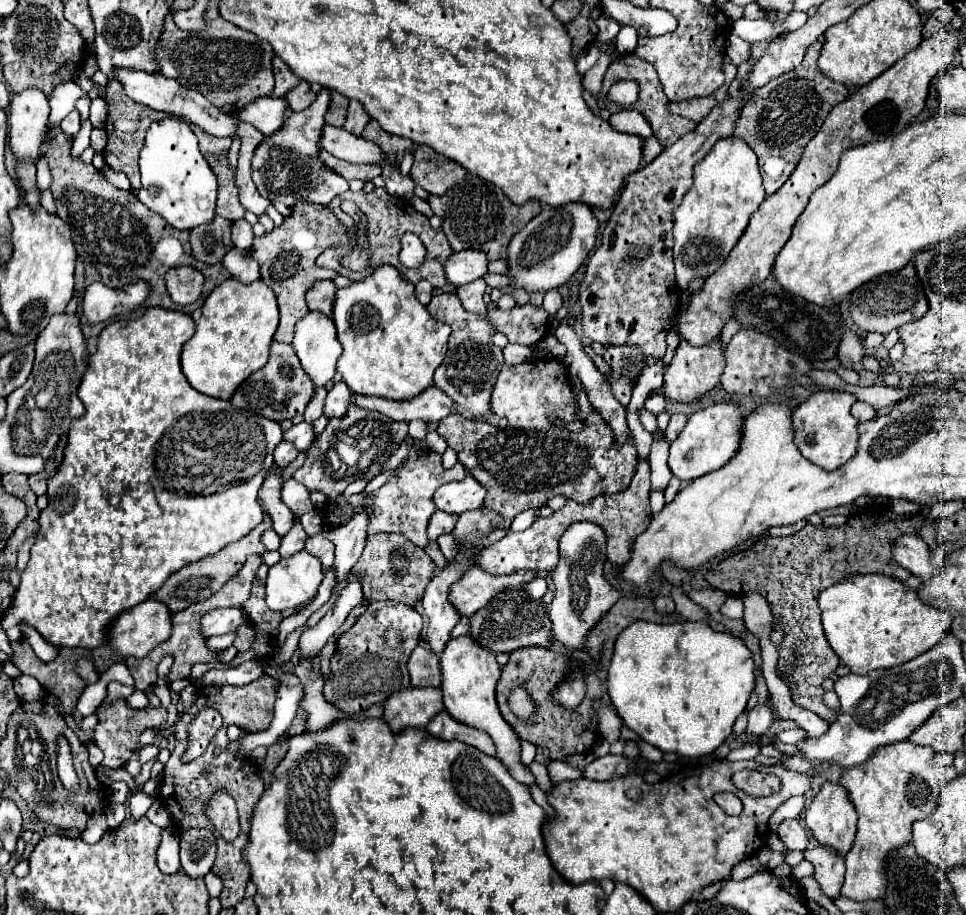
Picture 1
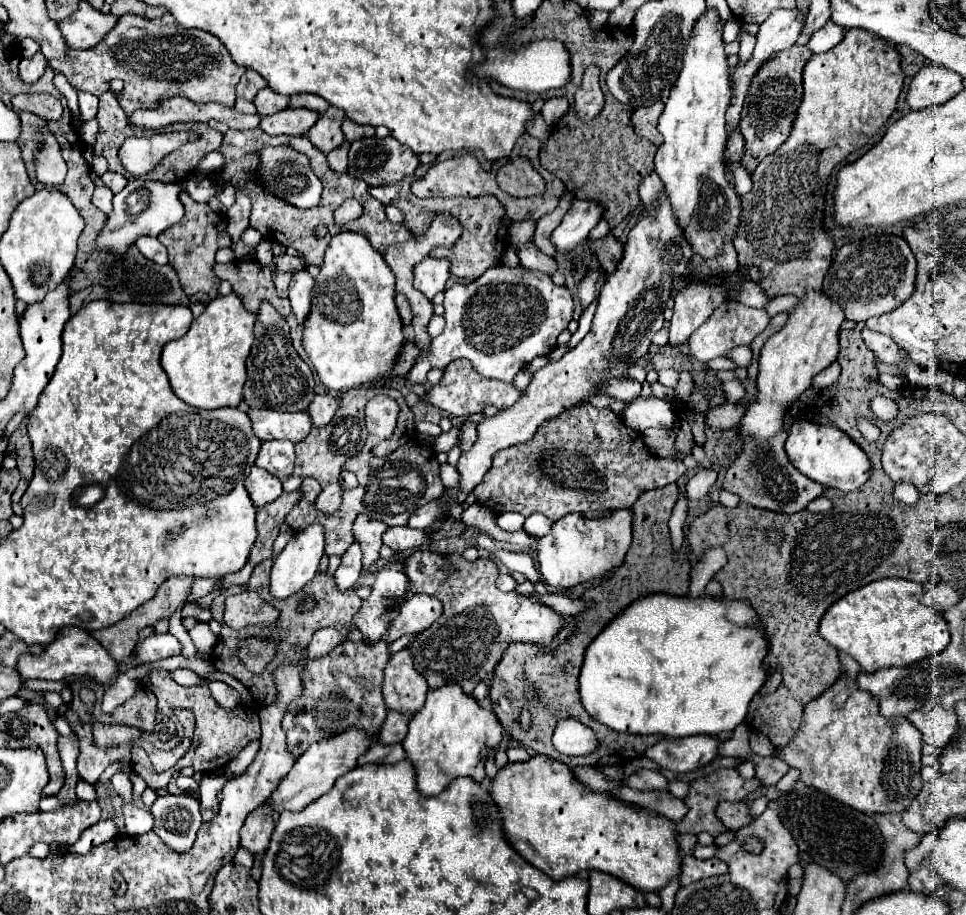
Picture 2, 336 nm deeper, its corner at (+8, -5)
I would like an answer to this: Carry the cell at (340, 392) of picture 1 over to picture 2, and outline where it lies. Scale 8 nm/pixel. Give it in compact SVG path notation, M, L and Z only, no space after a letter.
M250 408L248 410L254 436L262 442L272 438L282 438L290 442L300 442L310 432L310 416L306 412L276 412L266 408Z

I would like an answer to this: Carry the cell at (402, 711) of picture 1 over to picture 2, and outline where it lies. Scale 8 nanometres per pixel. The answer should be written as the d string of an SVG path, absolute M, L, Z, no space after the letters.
M350 728L338 736L310 744L308 750L300 756L300 760L294 762L290 774L286 774L286 778L282 778L282 782L270 794L268 804L272 806L272 810L276 814L280 814L282 810L294 810L296 812L296 810L306 808L310 802L314 802L314 798L326 794L342 774L350 772L356 766L358 756L362 756L374 742L376 742L376 738L368 738L358 728Z

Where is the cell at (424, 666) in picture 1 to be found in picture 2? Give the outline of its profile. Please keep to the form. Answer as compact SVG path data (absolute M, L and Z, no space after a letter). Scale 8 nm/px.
M390 712L382 724L382 730L378 734L378 742L382 744L390 744L390 742L402 742L406 732L408 732L408 716L406 714L398 714L398 712Z

